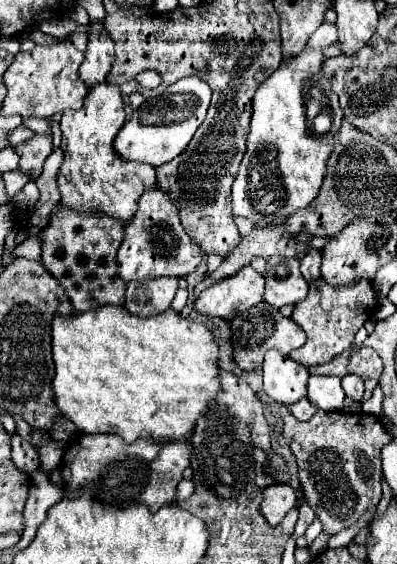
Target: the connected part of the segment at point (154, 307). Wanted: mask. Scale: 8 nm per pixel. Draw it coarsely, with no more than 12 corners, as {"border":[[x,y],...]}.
{"border":[[173,276],[129,282],[125,308],[153,316],[171,306]]}

